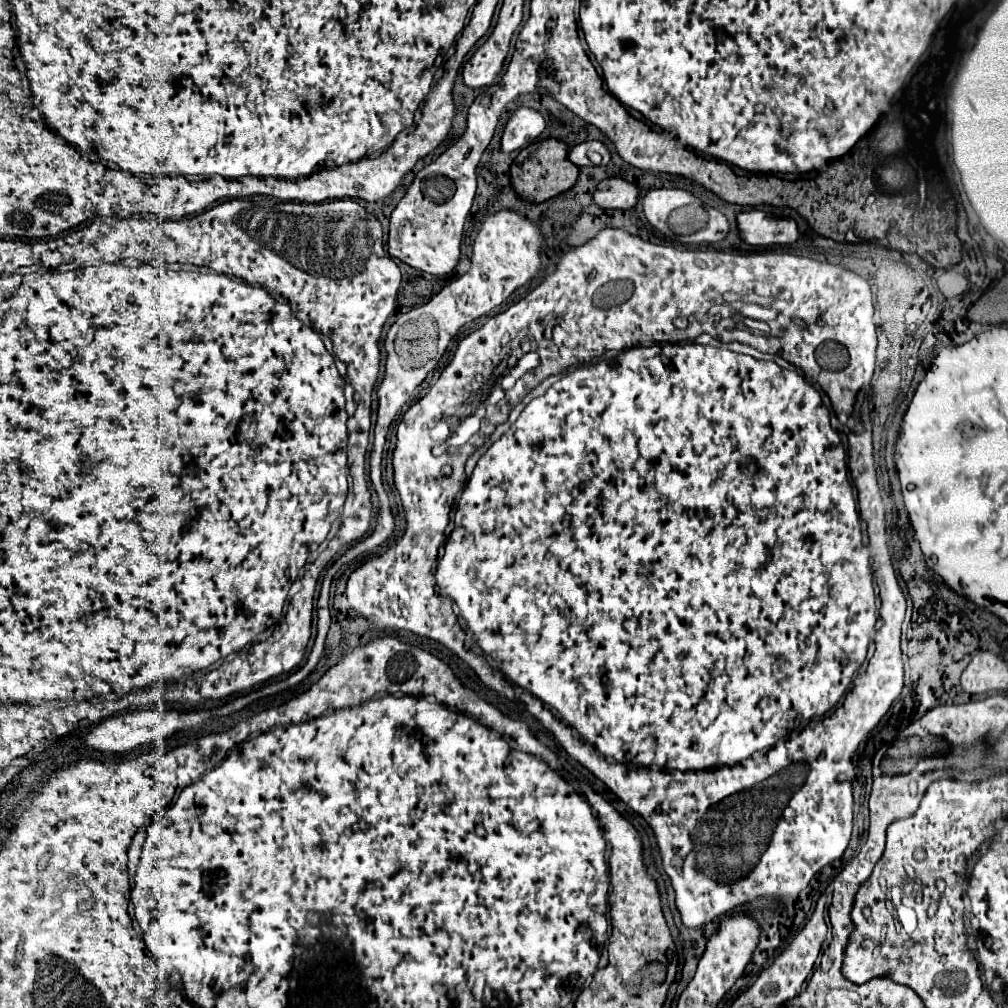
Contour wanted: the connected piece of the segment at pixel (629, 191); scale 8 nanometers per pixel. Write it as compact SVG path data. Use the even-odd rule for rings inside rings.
M620 177L608 179L608 189L596 189L594 203L602 209L630 209L638 203L640 189L634 183L628 183Z

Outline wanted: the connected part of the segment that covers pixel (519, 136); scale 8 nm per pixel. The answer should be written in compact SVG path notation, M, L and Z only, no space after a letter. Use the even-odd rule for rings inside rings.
M520 107L508 119L500 145L502 145L504 151L522 149L528 143L532 143L544 131L544 127L546 127L544 117L536 109Z

